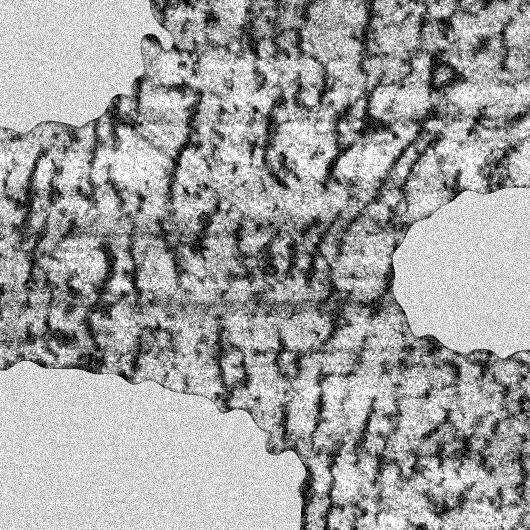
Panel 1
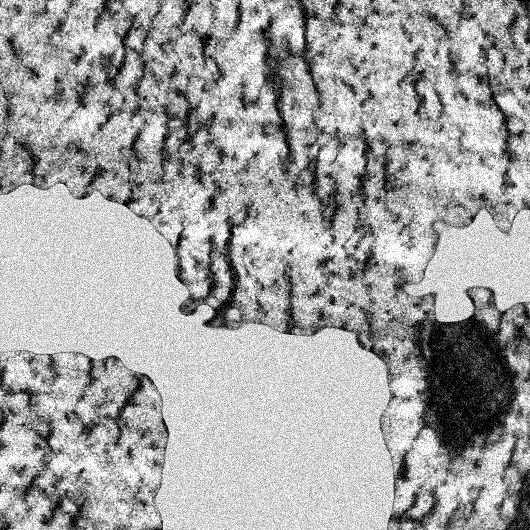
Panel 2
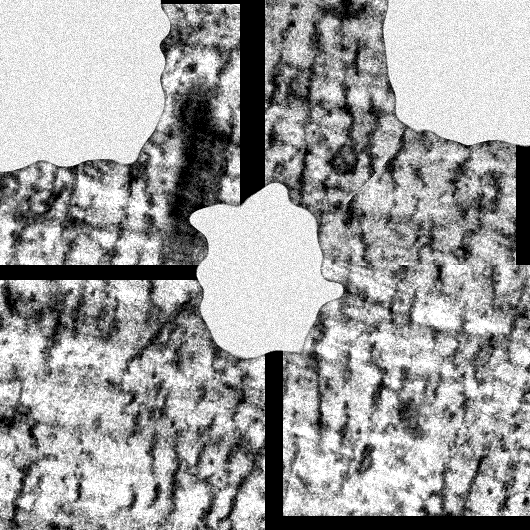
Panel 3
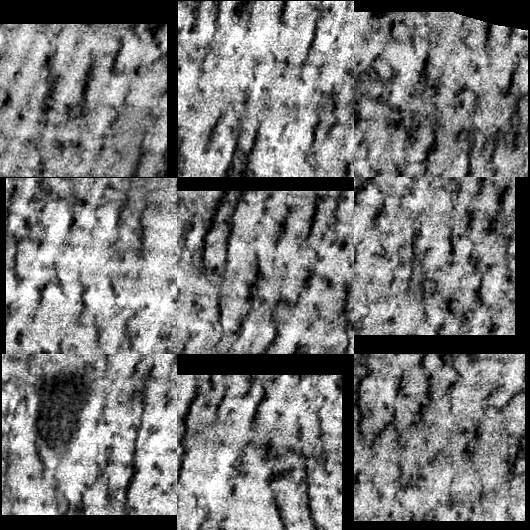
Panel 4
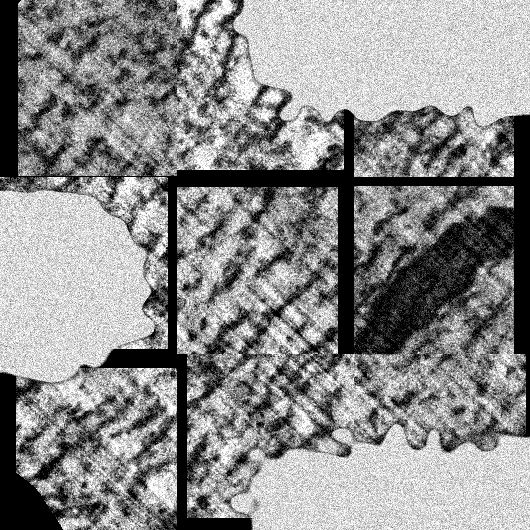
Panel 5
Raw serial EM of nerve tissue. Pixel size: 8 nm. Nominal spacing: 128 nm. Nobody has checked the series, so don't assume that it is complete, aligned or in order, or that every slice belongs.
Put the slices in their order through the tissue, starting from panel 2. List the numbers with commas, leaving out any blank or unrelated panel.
2, 4, 3, 5, 1

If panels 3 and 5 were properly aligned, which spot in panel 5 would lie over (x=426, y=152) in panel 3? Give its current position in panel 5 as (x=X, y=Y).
(x=123, y=192)

